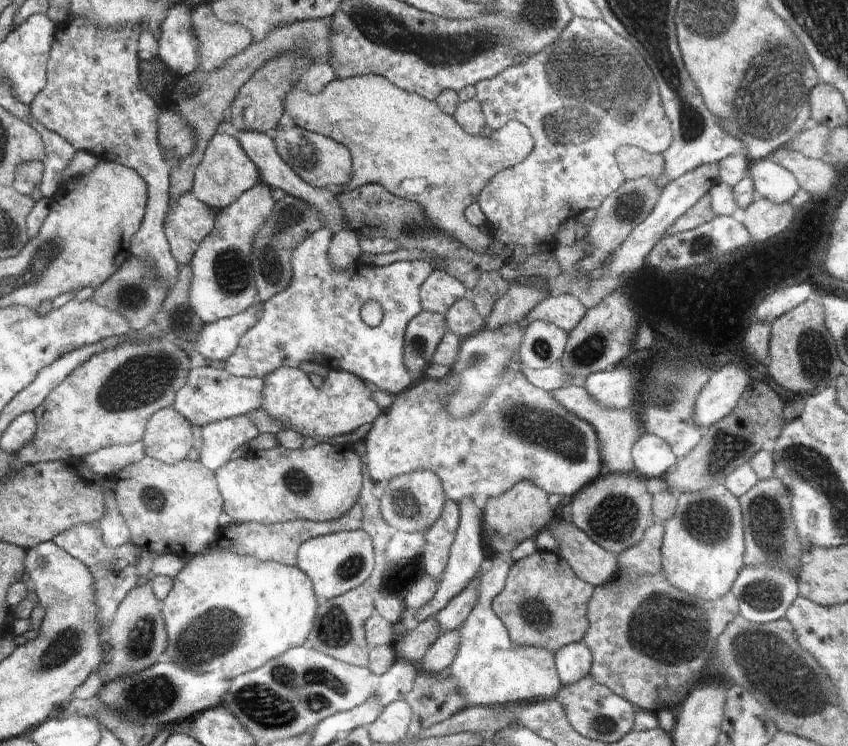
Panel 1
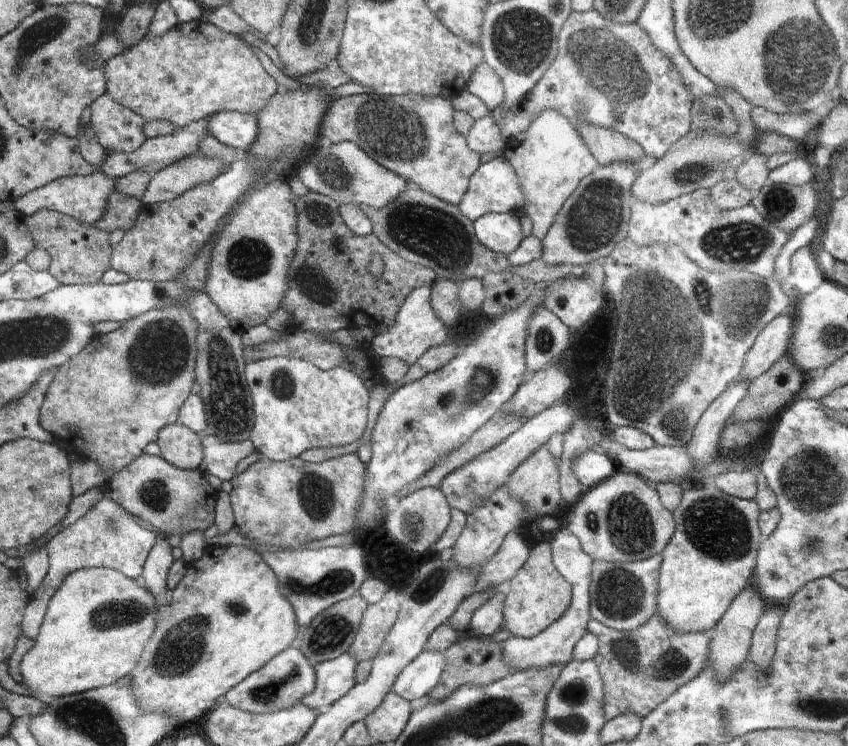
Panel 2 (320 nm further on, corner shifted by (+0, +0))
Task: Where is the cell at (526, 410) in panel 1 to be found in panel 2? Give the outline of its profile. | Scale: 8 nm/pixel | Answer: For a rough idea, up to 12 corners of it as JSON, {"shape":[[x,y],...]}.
{"shape":[[590,448],[573,462],[576,478],[589,489],[619,468]]}

